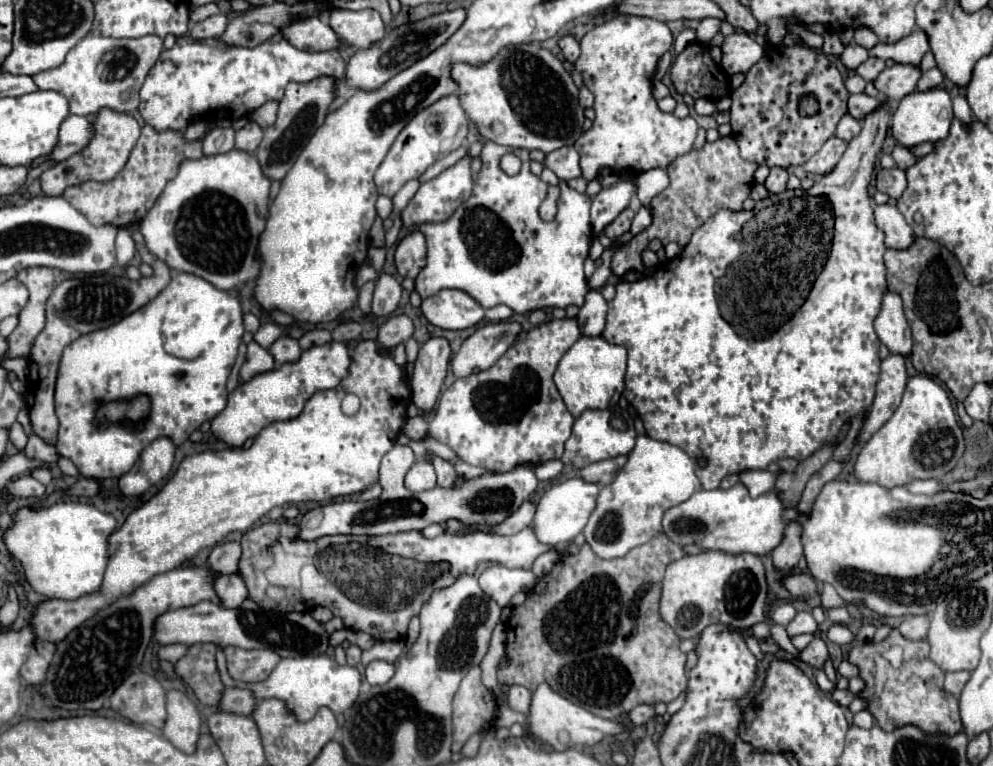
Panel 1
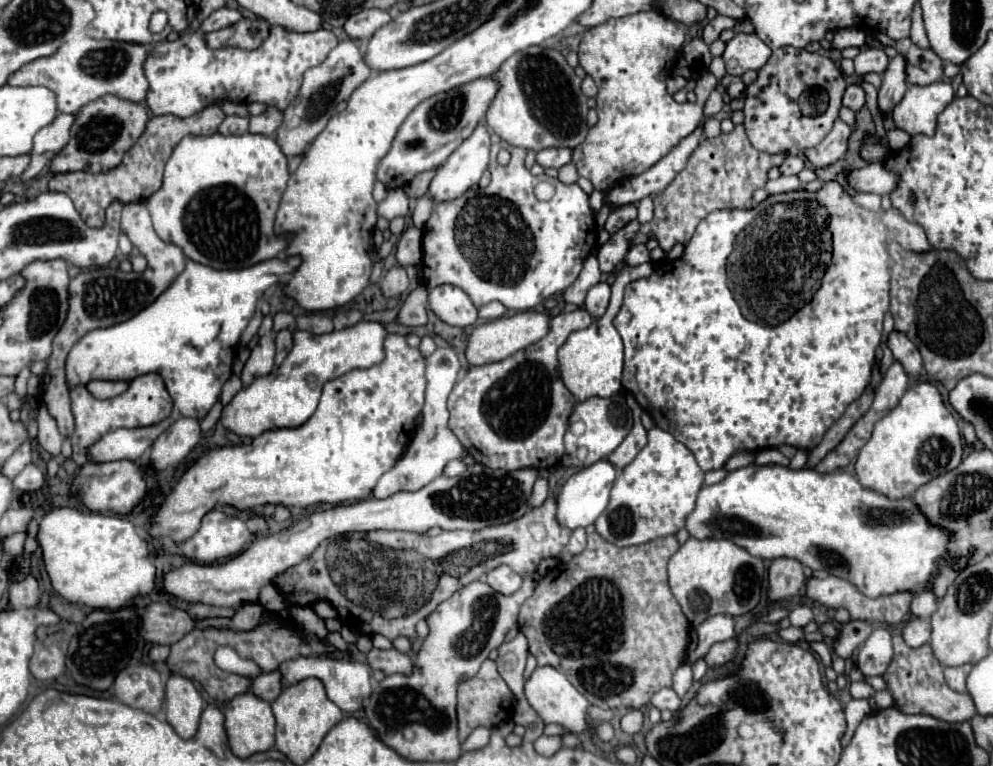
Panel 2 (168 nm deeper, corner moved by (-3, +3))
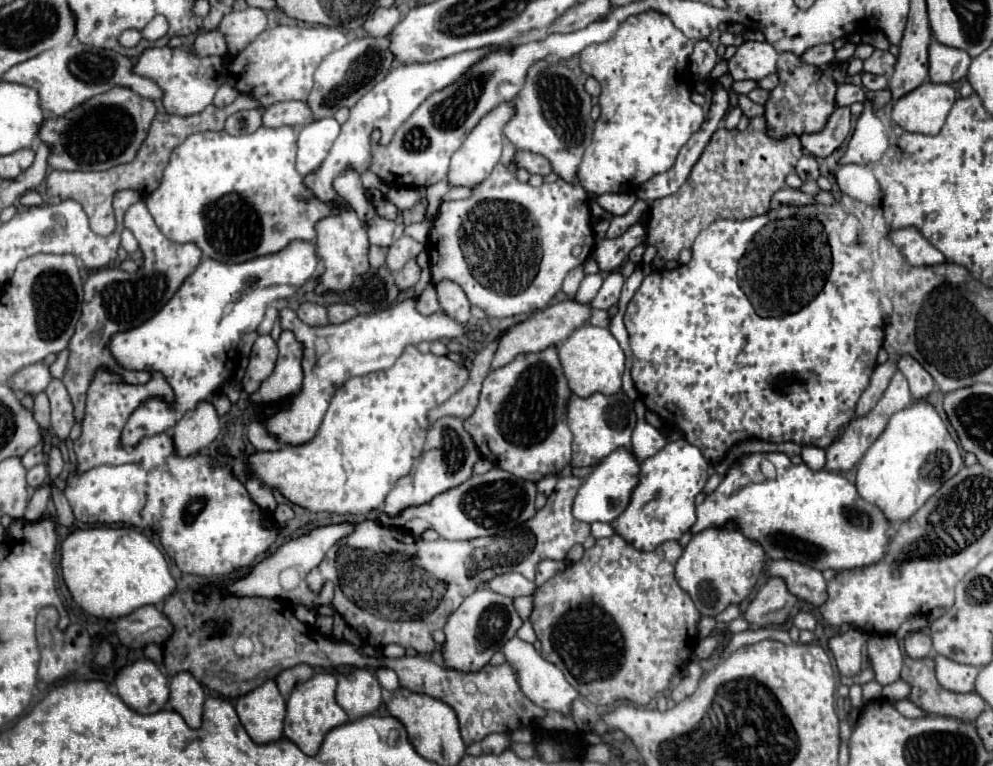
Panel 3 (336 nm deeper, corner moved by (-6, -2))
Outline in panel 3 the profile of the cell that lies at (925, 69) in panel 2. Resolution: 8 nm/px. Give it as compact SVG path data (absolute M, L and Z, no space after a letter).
M939 42L929 44L929 80L935 84L951 84L965 78L971 58L967 52L943 46Z

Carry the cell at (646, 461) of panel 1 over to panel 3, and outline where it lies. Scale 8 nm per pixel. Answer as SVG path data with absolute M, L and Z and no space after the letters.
M679 438L667 442L655 456L643 460L637 490L633 490L625 514L611 522L615 534L637 550L655 550L667 540L679 540L695 522L695 496L709 480L707 468L709 462L703 458L699 448L687 440Z

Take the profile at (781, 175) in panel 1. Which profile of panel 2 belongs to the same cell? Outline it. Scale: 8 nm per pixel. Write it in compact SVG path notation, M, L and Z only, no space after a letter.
M788 155L780 167L782 175L798 175L802 169L804 169L804 159L798 155Z

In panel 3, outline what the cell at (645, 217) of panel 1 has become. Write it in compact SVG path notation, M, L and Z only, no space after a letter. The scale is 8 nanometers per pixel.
M635 224L635 226L631 226L623 236L619 236L619 238L615 238L615 240L609 240L609 238L597 240L595 250L593 250L593 256L595 256L597 264L599 264L599 270L601 270L603 274L611 274L611 272L615 272L617 268L621 268L623 262L627 260L629 252L631 252L635 246L643 244L645 234L647 234L645 224Z

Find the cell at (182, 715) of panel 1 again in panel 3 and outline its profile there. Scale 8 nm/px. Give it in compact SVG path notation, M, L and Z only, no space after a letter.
M179 672L177 676L173 676L169 688L171 688L171 696L169 696L171 708L177 714L181 714L181 718L189 728L197 730L201 726L201 714L205 702L201 684L189 672Z

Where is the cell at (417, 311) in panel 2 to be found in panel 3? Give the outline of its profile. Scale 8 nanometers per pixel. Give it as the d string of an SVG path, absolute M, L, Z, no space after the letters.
M429 284L419 296L417 296L417 312L419 314L437 314L441 310L435 286Z

